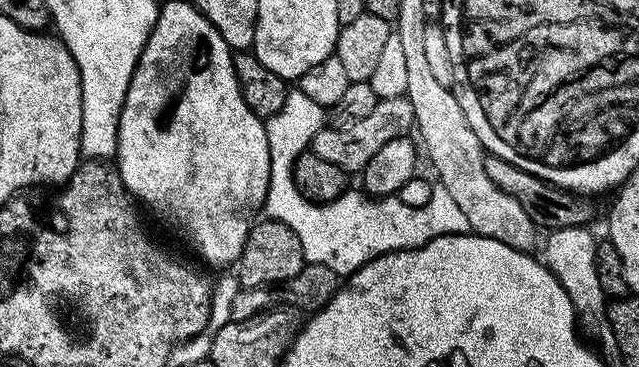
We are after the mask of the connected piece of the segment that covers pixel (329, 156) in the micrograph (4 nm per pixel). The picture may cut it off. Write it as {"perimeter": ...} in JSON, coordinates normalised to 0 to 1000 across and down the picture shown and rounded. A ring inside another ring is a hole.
{"perimeter":[[[638,264],[595,270],[587,302],[581,302],[581,313],[571,316],[563,335],[535,351],[520,346],[501,351],[490,381],[487,414],[499,422],[499,433],[512,433],[512,444],[524,444],[524,455],[531,455],[543,474],[563,474],[574,455],[574,444],[581,444],[581,433],[593,422],[593,409],[604,390],[612,390],[612,379],[620,373],[635,371],[642,360],[638,351],[645,354],[648,341],[646,294]]]}

